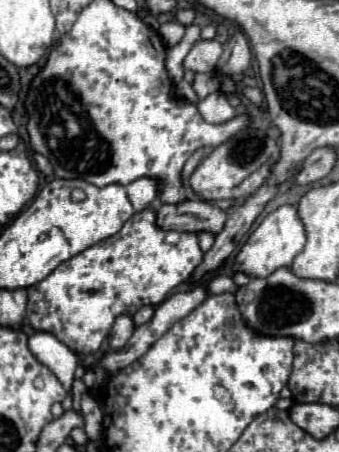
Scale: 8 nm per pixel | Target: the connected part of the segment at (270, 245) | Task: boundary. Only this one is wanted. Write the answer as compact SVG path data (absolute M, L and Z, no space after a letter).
M283 205L269 213L259 227L249 235L247 243L241 247L237 257L233 259L231 269L237 273L245 273L247 277L269 277L273 271L281 267L291 267L293 259L303 251L305 247L305 229L297 215L297 209L293 205Z

